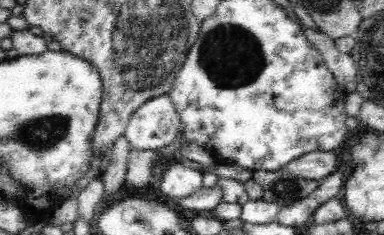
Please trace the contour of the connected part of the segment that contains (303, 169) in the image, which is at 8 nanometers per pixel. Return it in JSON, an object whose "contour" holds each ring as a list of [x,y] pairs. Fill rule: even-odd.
{"contour":[[[314,151],[295,158],[284,169],[306,180],[320,182],[336,170],[336,164],[338,164],[338,158],[334,154],[334,151]]]}

